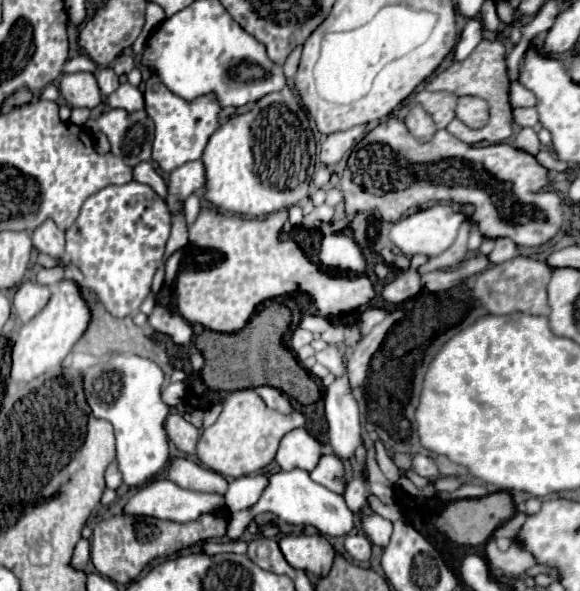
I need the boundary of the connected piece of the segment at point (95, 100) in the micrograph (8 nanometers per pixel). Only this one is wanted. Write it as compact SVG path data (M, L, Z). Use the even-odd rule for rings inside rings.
M92 72L64 74L60 80L60 94L70 108L94 108L102 102L102 94Z

